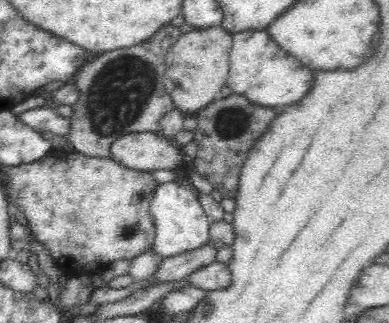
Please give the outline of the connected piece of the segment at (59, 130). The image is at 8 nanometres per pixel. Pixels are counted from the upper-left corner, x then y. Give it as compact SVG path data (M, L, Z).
M51 105L29 109L19 114L18 118L27 127L41 133L49 131L57 136L65 136L69 131L69 118L59 116Z

